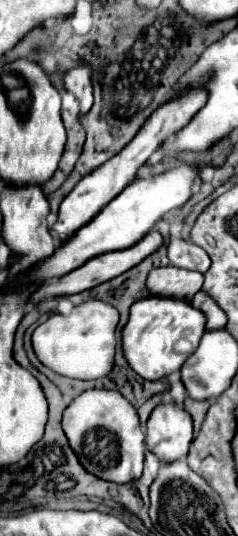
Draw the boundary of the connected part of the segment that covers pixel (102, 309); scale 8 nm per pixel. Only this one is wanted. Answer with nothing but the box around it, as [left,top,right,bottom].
[32,300,118,380]

